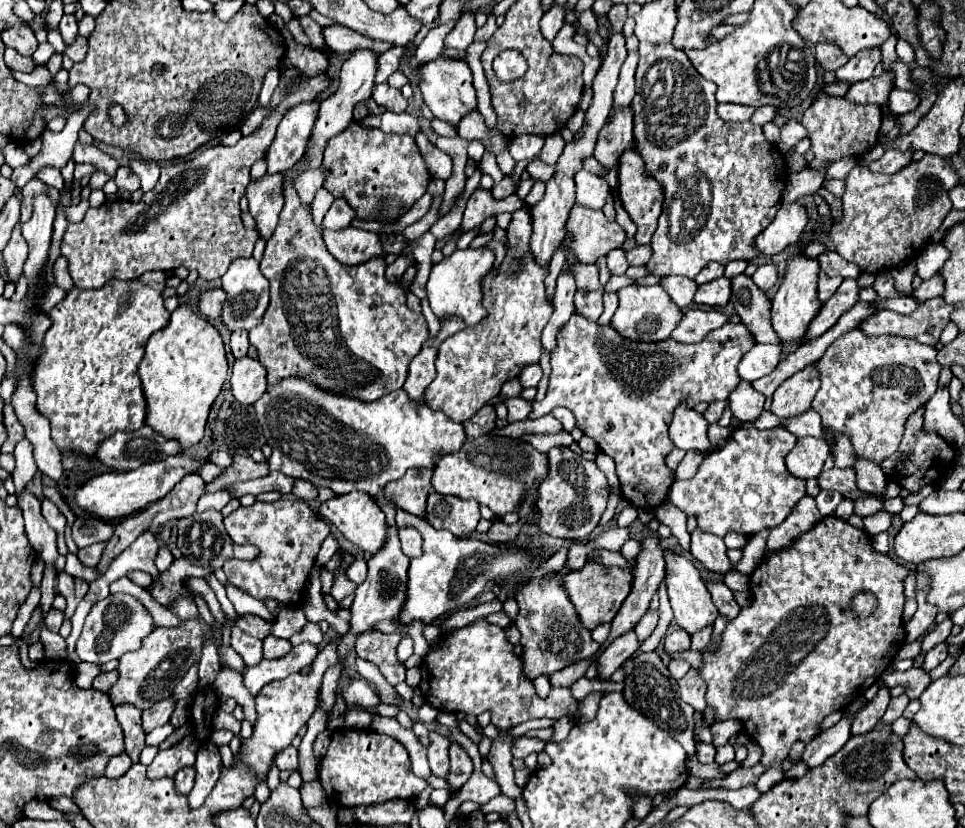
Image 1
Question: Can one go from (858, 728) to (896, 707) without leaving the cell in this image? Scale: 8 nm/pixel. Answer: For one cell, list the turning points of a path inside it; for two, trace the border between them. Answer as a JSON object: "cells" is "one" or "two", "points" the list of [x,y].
{"cells":"two","points":[[880,726],[882,716],[886,713],[891,698]]}

